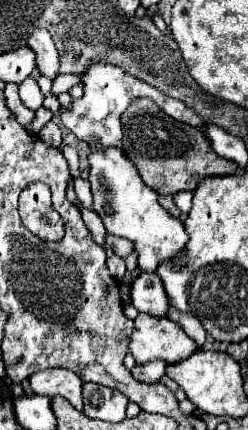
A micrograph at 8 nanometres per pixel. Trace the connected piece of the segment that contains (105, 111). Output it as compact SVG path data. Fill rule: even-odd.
M95 61L91 67L99 67L99 77L95 75L87 75L83 79L85 83L85 95L81 99L73 99L71 101L71 109L59 109L61 115L61 123L77 135L77 139L85 141L85 143L99 143L103 147L111 147L111 145L119 145L121 143L121 115L125 113L125 109L129 107L129 103L133 103L133 99L153 99L157 103L157 107L161 107L163 113L167 113L169 117L199 127L203 125L201 117L195 115L189 107L185 107L185 103L167 97L165 93L157 91L155 87L151 87L149 83L135 79L133 75L125 73L121 67L113 67L107 65L103 61Z

